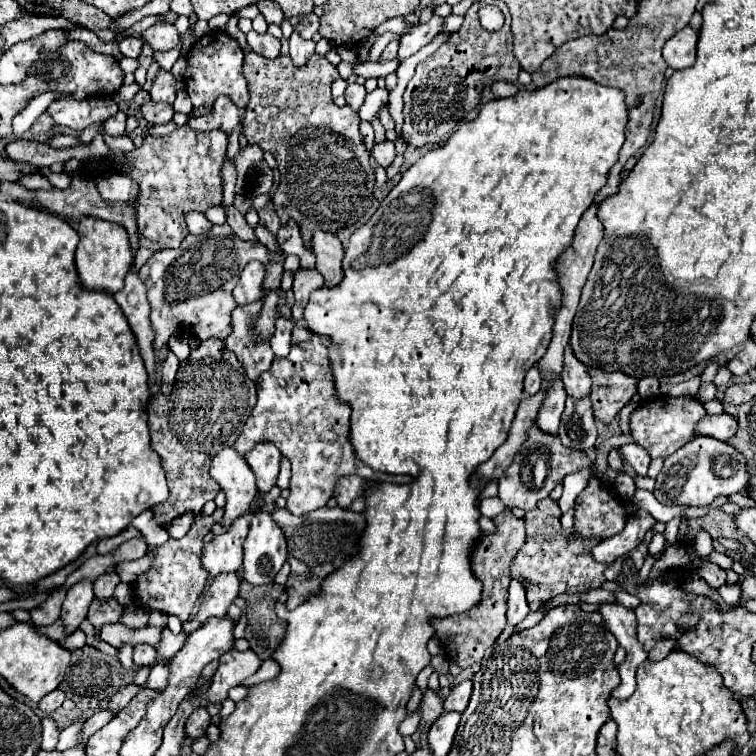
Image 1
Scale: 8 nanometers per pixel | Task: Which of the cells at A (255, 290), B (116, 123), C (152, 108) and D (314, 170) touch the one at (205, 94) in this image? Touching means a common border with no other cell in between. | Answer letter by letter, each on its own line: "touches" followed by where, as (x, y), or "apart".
A: apart
B: apart
C: apart
D: touches (245, 80)

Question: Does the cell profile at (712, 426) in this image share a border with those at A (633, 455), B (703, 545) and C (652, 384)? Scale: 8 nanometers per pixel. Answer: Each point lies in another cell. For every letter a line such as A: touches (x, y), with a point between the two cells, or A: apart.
A: apart
B: apart
C: apart

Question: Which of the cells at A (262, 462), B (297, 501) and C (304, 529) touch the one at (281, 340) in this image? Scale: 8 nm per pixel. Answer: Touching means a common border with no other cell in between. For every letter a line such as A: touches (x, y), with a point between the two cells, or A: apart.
A: apart
B: touches (286, 355)
C: apart

